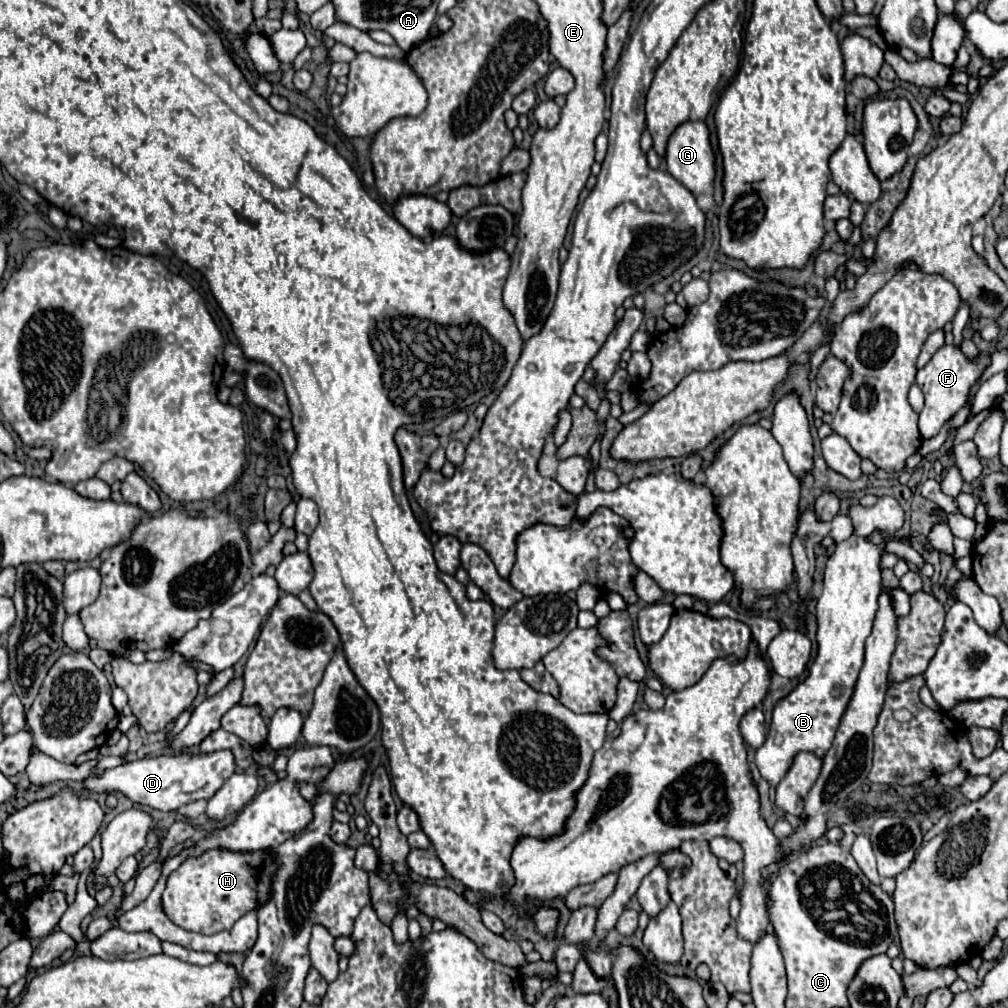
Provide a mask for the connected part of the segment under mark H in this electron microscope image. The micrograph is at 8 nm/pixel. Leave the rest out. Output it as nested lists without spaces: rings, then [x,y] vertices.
[[[211,850],[197,858],[187,858],[167,878],[163,892],[165,914],[181,928],[201,934],[217,934],[229,930],[243,914],[259,908],[271,888],[275,874],[273,856],[269,852],[229,852]]]

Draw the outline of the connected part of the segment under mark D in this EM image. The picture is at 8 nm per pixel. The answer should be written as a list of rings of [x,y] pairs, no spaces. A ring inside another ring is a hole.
[[[217,750],[211,754],[189,754],[189,752],[161,754],[153,758],[127,762],[113,770],[105,770],[101,776],[93,776],[91,780],[85,780],[85,786],[95,792],[119,790],[133,802],[169,812],[189,802],[195,802],[199,798],[209,800],[235,770],[237,764],[231,750]]]

